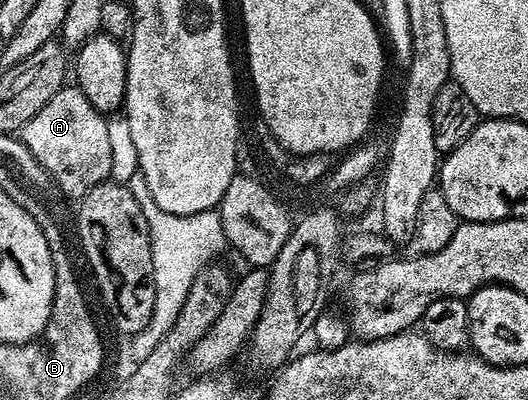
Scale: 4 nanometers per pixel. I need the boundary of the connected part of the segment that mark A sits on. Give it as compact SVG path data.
M63 87L20 130L21 142L47 172L51 182L73 199L81 199L89 189L103 184L114 165L110 129L102 117L105 116L84 99L78 88Z

